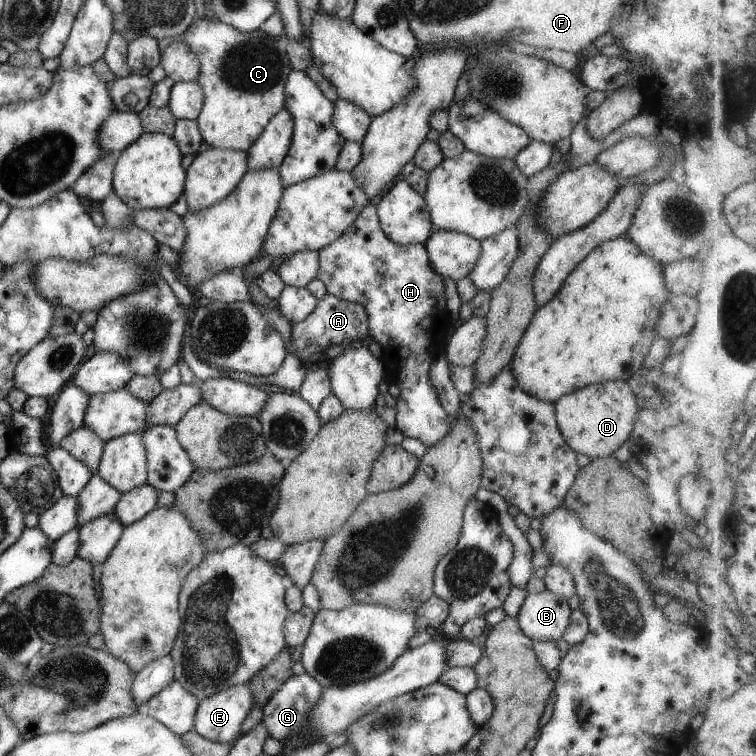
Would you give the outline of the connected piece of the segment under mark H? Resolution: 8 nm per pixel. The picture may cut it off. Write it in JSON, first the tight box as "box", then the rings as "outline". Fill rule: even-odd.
{"box":[316,203,454,448],"outline":[[[368,203],[340,238],[317,251],[319,268],[316,278],[324,282],[327,293],[361,304],[366,309],[369,334],[383,348],[380,360],[385,374],[401,390],[397,399],[395,428],[405,437],[420,440],[426,448],[436,446],[450,432],[450,415],[444,410],[432,386],[432,366],[436,355],[446,348],[454,320],[446,307],[446,280],[431,265],[426,245],[404,246],[392,242],[382,230],[376,206]]]}

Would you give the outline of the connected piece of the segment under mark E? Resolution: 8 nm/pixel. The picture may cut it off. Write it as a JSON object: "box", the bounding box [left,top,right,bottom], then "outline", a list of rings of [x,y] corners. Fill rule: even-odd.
{"box":[193,683,254,743],"outline":[[[250,683],[236,684],[200,700],[193,730],[215,743],[228,743],[241,736],[242,722],[254,708]]]}

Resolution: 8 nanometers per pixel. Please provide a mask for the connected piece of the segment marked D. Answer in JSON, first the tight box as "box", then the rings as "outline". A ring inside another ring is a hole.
{"box":[554,381,638,458],"outline":[[[608,381],[579,388],[554,403],[560,434],[566,444],[578,454],[590,458],[608,457],[630,438],[634,428],[638,401],[627,381]]]}

